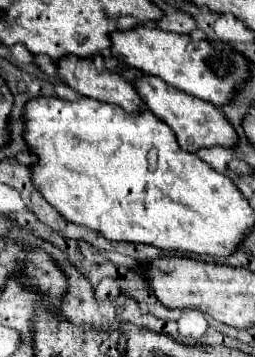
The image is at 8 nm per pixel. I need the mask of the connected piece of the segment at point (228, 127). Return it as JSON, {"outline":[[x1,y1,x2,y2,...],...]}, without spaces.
{"outline":[[145,75,141,79,135,79,133,85,139,91,141,99,145,101,147,109,153,111,161,121,165,121,175,131,177,141,185,151,195,153,201,147,207,147,207,149,209,147,231,149,231,147,237,145,239,137,237,137,235,127,229,123,225,113,219,107,215,107,213,103,197,99,197,97,185,93,185,91,179,91,177,87,169,87,163,79,157,79,153,75]]}

